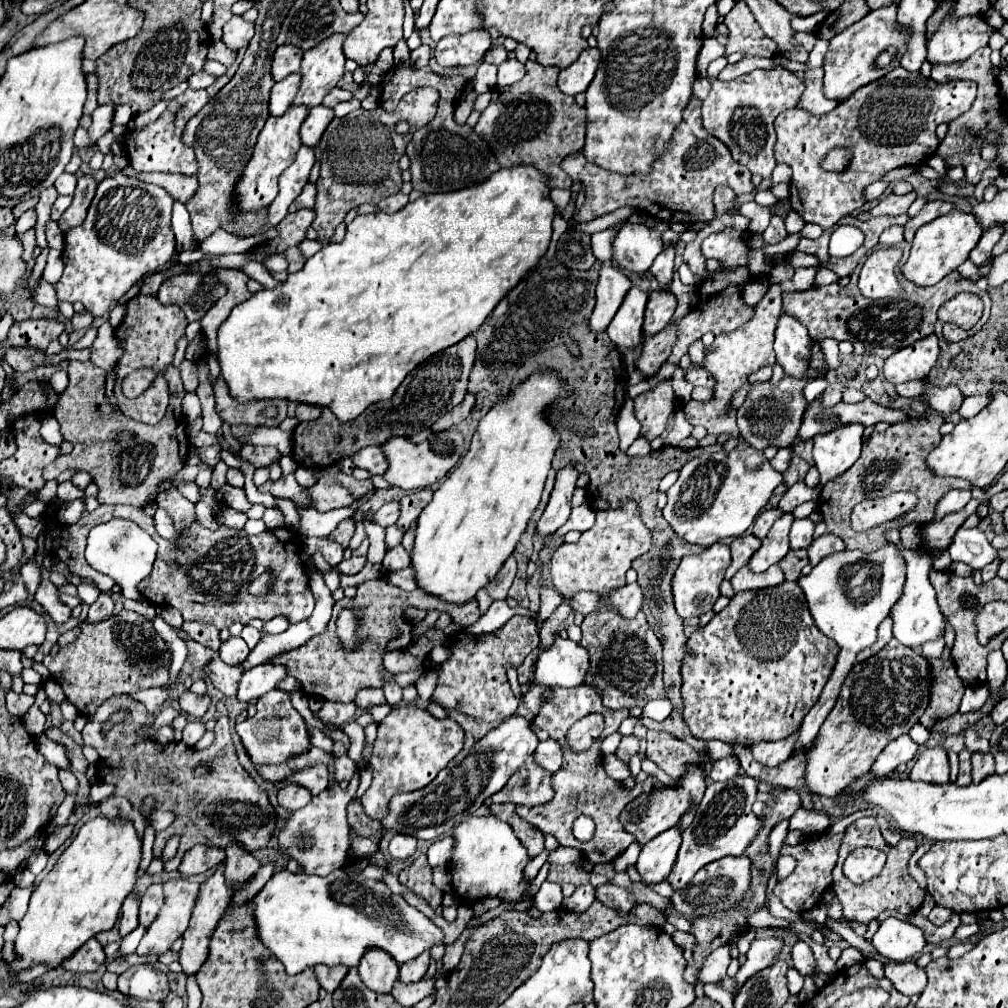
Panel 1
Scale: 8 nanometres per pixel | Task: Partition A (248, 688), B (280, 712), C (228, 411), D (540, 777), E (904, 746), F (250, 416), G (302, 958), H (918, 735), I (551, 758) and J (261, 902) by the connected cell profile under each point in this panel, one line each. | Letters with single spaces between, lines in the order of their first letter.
A
B
C F
D
E
G J
H
I

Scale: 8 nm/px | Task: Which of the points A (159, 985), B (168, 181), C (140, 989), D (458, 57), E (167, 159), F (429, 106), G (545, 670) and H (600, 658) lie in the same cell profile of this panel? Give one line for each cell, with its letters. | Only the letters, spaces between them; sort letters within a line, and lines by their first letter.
A C
B
D
E
F
G
H

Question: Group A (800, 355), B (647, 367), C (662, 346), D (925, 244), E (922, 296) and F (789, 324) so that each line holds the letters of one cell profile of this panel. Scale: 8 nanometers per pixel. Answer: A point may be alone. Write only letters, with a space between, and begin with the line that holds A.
A F
B C
D
E

